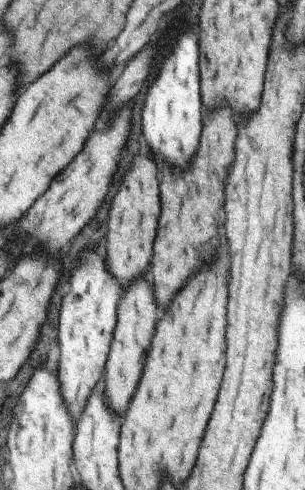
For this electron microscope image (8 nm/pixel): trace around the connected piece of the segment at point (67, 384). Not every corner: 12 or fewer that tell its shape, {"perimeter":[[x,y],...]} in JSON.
{"perimeter":[[94,251],[68,279],[56,375],[74,423],[104,373],[119,283]]}

